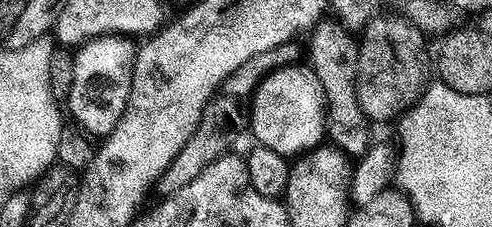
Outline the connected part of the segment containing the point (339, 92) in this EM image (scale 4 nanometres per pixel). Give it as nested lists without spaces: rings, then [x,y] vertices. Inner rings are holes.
[[[320,21],[310,32],[311,60],[309,66],[315,72],[317,81],[321,81],[323,105],[327,112],[325,135],[334,146],[347,157],[360,157],[373,143],[372,124],[357,101],[357,61],[359,48],[356,40],[342,26],[334,21]],[[353,155],[353,156],[351,156]]]

